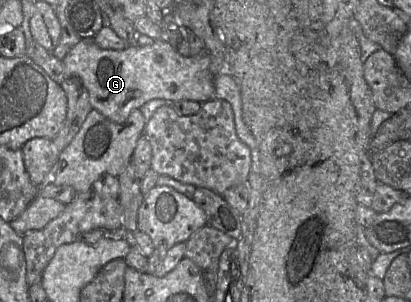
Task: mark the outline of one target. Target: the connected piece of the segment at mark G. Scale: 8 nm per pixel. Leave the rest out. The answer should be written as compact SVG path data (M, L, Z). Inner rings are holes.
M82 39L62 59L66 76L77 77L87 90L92 109L104 115L109 121L123 124L133 110L145 103L162 99L168 103L185 100L204 103L215 98L215 75L210 71L210 57L201 53L194 57L182 56L175 47L163 40L155 40L147 45L129 44L123 50L100 48L92 39Z

